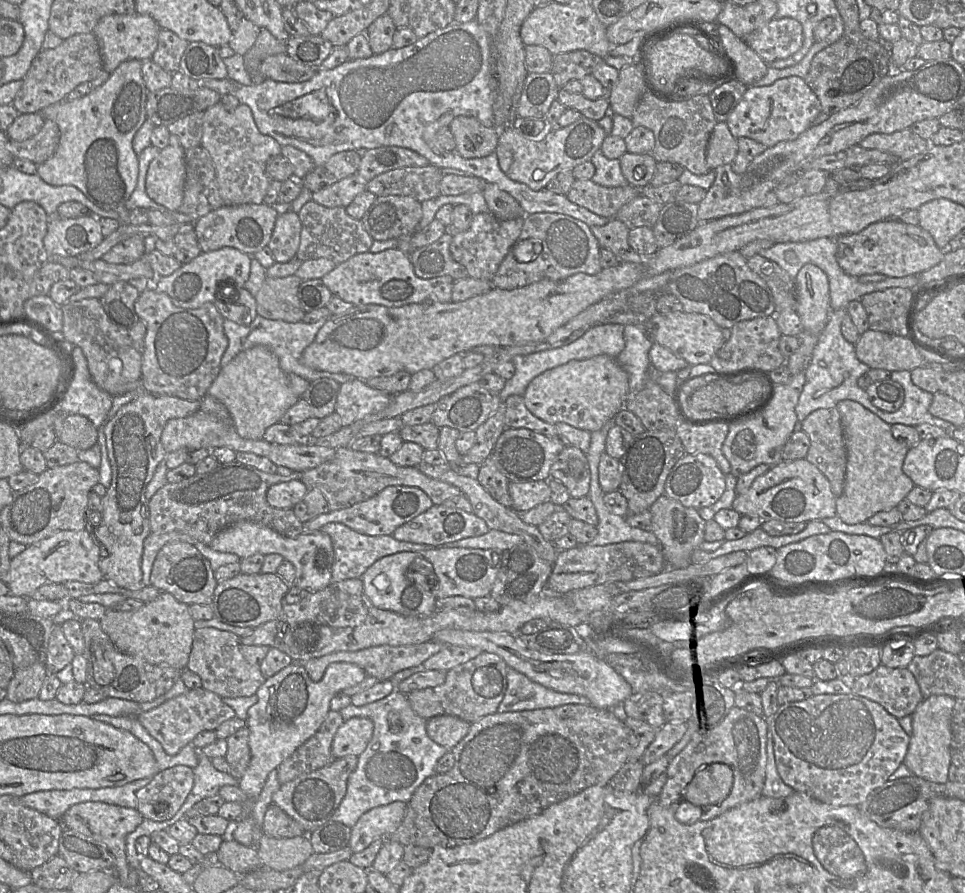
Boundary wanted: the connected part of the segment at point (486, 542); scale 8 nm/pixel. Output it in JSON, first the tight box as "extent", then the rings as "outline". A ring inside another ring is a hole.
{"extent":[440,529,524,552],"outline":[[[490,529],[486,534],[448,542],[440,547],[491,549],[496,552],[503,552],[523,542],[524,540],[520,535]]]}

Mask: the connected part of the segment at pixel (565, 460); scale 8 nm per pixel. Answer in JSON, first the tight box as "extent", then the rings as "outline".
{"extent":[550,444,591,498],"outline":[[[566,444],[550,469],[550,477],[562,482],[573,498],[589,494],[591,474],[586,454]]]}

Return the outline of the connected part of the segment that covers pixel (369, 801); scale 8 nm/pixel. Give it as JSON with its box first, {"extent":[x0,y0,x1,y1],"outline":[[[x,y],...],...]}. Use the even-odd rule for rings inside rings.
{"extent":[331,689,450,828],"outline":[[[395,689],[385,698],[364,706],[355,706],[351,703],[339,712],[344,722],[354,717],[364,717],[371,719],[374,724],[372,739],[363,753],[358,756],[357,768],[348,778],[347,792],[338,809],[331,817],[331,820],[341,822],[350,828],[357,823],[364,813],[375,807],[395,801],[408,803],[416,789],[425,779],[435,774],[435,767],[438,760],[450,751],[444,746],[434,742],[428,736],[427,720],[415,713],[410,705],[408,696],[399,690]]]}

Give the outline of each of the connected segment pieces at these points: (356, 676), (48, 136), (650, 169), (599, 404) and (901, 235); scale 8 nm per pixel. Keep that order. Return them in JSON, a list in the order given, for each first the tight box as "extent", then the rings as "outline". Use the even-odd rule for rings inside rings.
[{"extent":[238,662,366,802],"outline":[[[292,662],[265,680],[256,692],[258,701],[249,708],[246,720],[247,728],[250,730],[249,747],[251,760],[247,770],[239,779],[238,787],[246,794],[249,802],[257,801],[270,772],[277,769],[287,757],[317,732],[330,711],[332,698],[340,694],[342,690],[361,683],[366,676],[364,669],[356,664],[333,662],[326,668],[320,681],[313,681],[299,662]]]},{"extent":[8,119,59,165],"outline":[[[45,119],[42,128],[34,136],[23,141],[8,141],[14,157],[29,159],[37,165],[50,158],[59,144],[59,127],[56,122]]]},{"extent":[619,152,658,190],"outline":[[[626,152],[619,160],[620,168],[628,184],[640,190],[650,184],[658,163],[652,153]]]},{"extent":[523,355,630,432],"outline":[[[608,355],[572,360],[535,377],[523,397],[529,411],[543,421],[551,424],[563,422],[594,432],[624,408],[630,397],[629,376],[617,359]]]},{"extent":[836,219,945,277],"outline":[[[897,219],[872,223],[858,233],[837,237],[836,242],[839,266],[846,274],[855,277],[871,274],[888,277],[917,275],[937,265],[945,255],[945,250],[936,245],[929,232]]]}]

